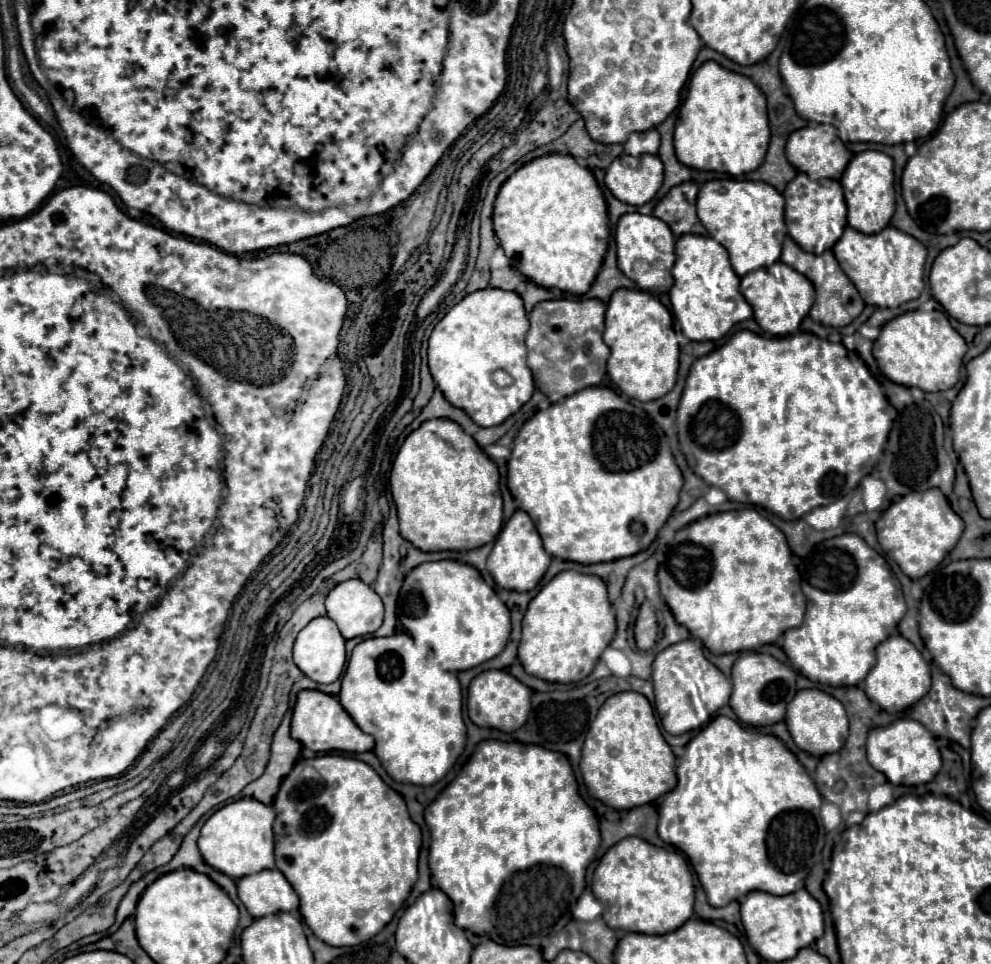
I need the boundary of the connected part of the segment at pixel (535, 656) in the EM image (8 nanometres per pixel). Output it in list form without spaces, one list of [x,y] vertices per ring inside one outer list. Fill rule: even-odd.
[[[562,571],[530,601],[522,621],[518,659],[528,675],[552,683],[576,683],[592,673],[614,633],[616,617],[604,581],[596,575]]]

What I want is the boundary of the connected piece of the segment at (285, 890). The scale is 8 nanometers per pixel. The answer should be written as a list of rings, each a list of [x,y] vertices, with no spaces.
[[[276,869],[238,879],[238,897],[254,919],[278,911],[298,911],[298,895],[292,891],[292,885],[284,879],[284,875],[280,875]]]

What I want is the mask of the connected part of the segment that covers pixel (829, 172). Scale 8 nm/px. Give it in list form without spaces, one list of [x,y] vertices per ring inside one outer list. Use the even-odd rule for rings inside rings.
[[[808,125],[794,131],[786,143],[786,157],[798,171],[804,171],[810,179],[840,179],[846,165],[852,159],[852,153],[840,141],[832,125]]]

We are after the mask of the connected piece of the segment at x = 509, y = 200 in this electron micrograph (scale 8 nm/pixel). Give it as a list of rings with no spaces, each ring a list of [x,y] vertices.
[[[546,155],[522,165],[498,191],[494,203],[494,233],[510,259],[510,267],[532,283],[546,289],[560,289],[584,295],[598,275],[608,247],[608,211],[594,175],[576,163],[572,155]]]

